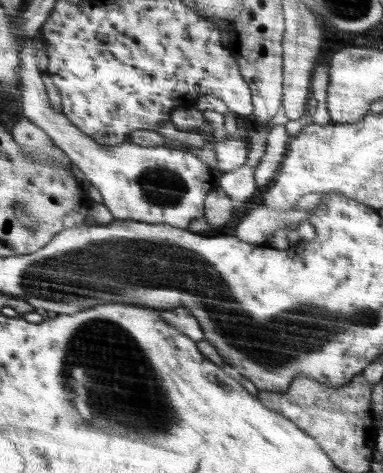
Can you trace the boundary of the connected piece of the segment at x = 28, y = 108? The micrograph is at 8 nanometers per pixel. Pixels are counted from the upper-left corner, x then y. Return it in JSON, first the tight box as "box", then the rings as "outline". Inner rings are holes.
{"box":[20,35,216,228],"outline":[[[22,35],[20,39],[24,116],[42,127],[56,145],[72,159],[72,163],[84,172],[91,184],[99,189],[103,203],[113,217],[118,220],[166,223],[188,228],[193,219],[204,215],[206,194],[216,189],[216,179],[210,175],[208,165],[188,151],[172,149],[170,144],[162,147],[144,147],[128,141],[123,145],[110,147],[92,139],[68,116],[52,107],[46,83],[42,79],[42,71],[38,67],[34,38]]]}

